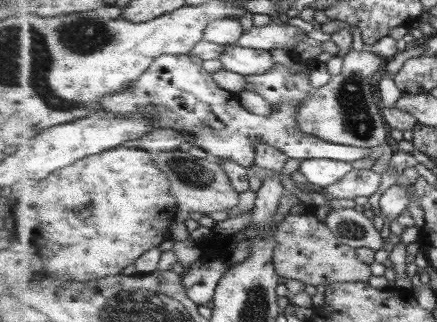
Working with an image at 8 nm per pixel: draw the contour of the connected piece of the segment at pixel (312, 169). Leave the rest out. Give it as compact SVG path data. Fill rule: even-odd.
M309 159L301 162L299 170L313 185L327 188L343 180L353 169L354 164L351 162Z

